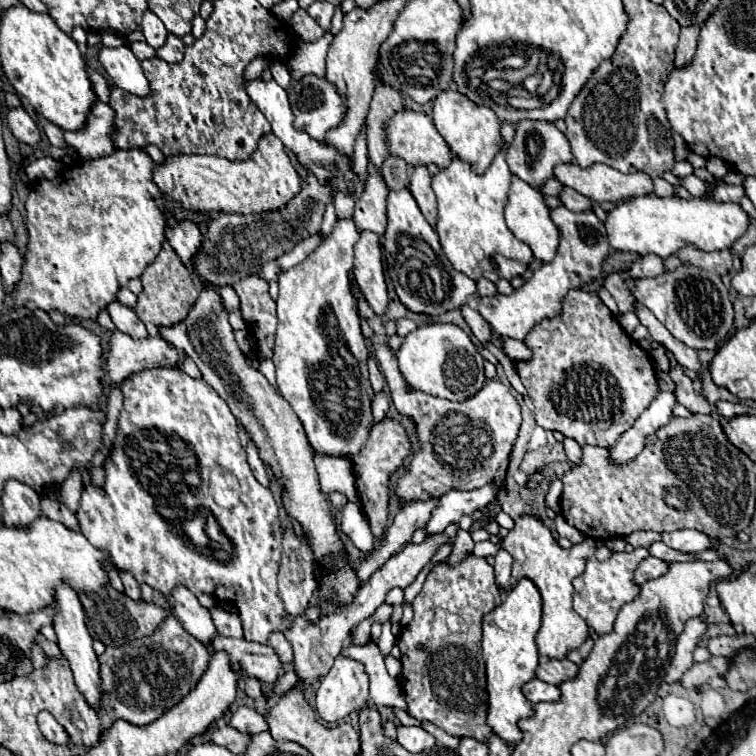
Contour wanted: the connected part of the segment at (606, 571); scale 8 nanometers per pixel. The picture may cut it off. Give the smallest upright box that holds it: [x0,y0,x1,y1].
[573,548,649,636]

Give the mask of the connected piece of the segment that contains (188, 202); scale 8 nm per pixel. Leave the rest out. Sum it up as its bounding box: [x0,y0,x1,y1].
[153,132,301,212]

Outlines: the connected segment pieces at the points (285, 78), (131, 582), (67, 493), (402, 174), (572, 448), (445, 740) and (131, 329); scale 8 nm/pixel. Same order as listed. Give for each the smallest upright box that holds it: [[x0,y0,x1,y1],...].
[[269,61,291,88],[121,572,141,602],[61,470,83,510],[381,156,409,188],[563,437,582,464],[421,721,459,750],[107,300,147,340]]

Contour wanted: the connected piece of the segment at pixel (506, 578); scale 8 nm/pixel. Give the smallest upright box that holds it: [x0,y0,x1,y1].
[495,548,513,590]

